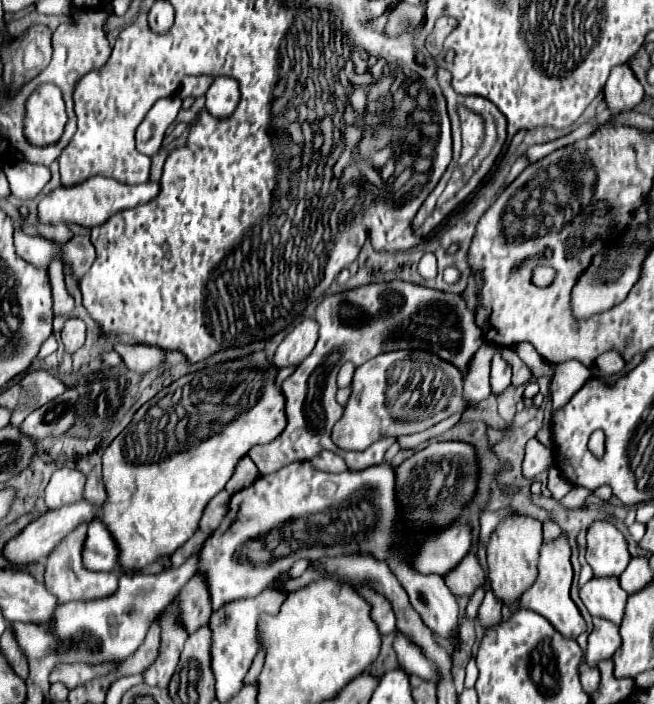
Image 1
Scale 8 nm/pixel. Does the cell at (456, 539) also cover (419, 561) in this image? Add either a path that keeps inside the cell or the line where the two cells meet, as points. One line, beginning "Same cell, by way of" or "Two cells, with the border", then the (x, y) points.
Same cell, by way of (437, 547)

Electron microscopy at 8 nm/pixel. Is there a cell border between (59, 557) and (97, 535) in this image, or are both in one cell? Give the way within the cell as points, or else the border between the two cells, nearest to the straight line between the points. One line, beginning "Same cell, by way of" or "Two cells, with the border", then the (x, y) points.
Two cells, with the border (88, 524), (87, 536), (81, 553), (83, 565), (88, 570), (98, 572), (116, 572)

